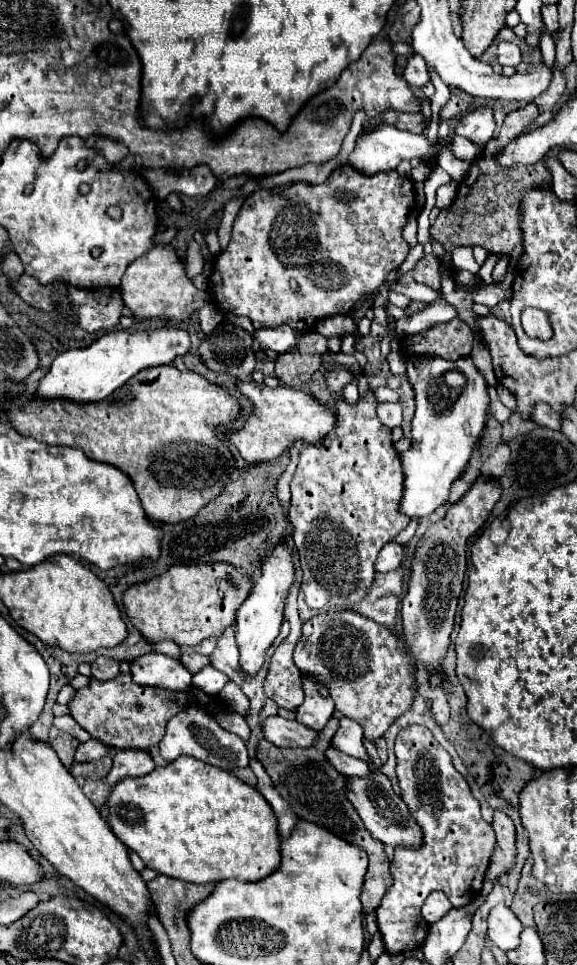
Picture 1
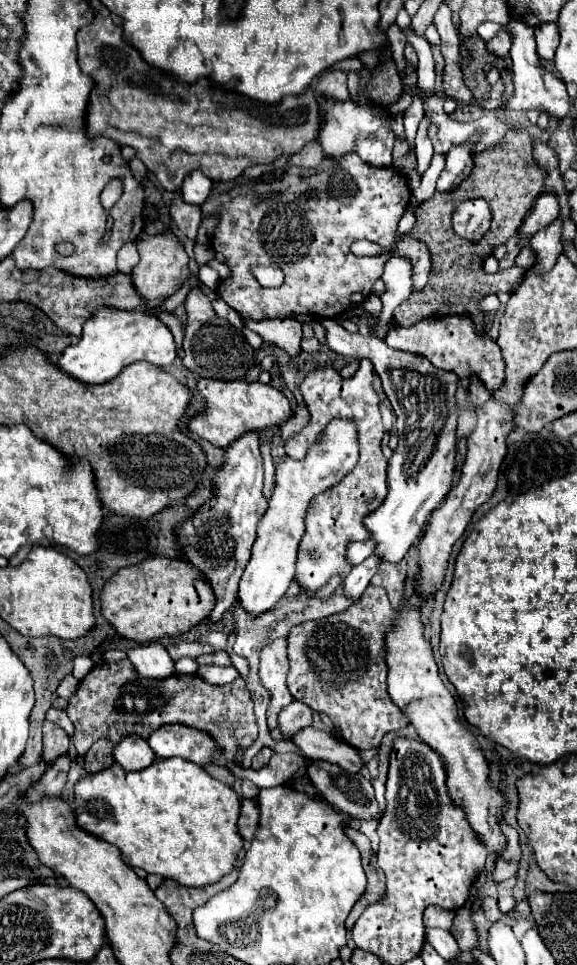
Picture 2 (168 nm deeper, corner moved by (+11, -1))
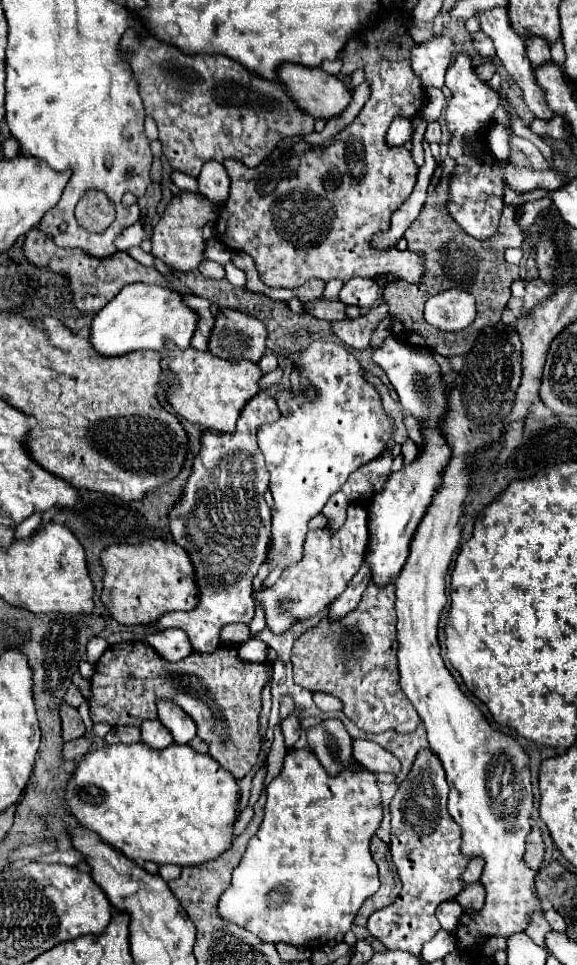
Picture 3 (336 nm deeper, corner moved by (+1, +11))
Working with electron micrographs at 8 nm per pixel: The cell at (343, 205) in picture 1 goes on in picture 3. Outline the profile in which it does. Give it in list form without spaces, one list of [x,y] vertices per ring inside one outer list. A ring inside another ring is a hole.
[[[391,12],[387,16],[387,20],[383,20],[377,28],[371,28],[367,34],[359,36],[359,38],[351,38],[341,54],[341,60],[343,60],[343,70],[341,74],[351,74],[355,72],[357,68],[363,68],[365,70],[365,76],[371,84],[371,100],[365,102],[365,106],[361,108],[359,116],[353,120],[353,124],[349,124],[343,132],[339,132],[337,136],[333,136],[329,142],[321,144],[321,146],[315,146],[315,148],[305,148],[305,150],[297,150],[297,154],[291,154],[289,158],[277,158],[277,160],[265,160],[261,162],[259,166],[255,168],[247,168],[243,166],[241,162],[237,160],[225,160],[223,166],[231,178],[231,190],[229,190],[229,198],[225,200],[223,206],[219,206],[217,210],[217,222],[215,222],[215,232],[217,232],[217,238],[229,248],[229,250],[243,250],[247,252],[253,260],[255,260],[255,268],[259,272],[259,278],[267,284],[267,286],[279,286],[279,288],[295,288],[295,286],[301,286],[305,284],[307,280],[313,280],[313,278],[319,278],[323,282],[329,282],[333,278],[339,278],[343,282],[355,278],[355,276],[361,276],[361,278],[379,278],[381,274],[395,274],[399,276],[401,280],[407,280],[411,284],[417,284],[423,280],[423,254],[415,252],[415,250],[399,250],[397,246],[389,246],[385,250],[377,250],[373,248],[373,238],[381,232],[387,232],[389,226],[391,226],[391,214],[409,198],[409,194],[413,192],[413,186],[415,186],[415,180],[417,180],[417,164],[413,162],[413,156],[409,150],[405,148],[389,148],[385,144],[385,134],[387,134],[387,128],[391,124],[391,120],[395,116],[403,116],[403,118],[413,118],[415,114],[419,114],[423,102],[425,102],[425,92],[421,90],[421,84],[419,84],[419,78],[413,74],[411,70],[411,62],[409,62],[409,50],[415,46],[413,40],[409,38],[407,30],[409,30],[409,22],[411,18],[407,18],[405,12]]]

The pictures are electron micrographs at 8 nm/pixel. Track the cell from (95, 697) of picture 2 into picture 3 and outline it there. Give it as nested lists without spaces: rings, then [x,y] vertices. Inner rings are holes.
[[[139,640],[113,644],[95,664],[95,674],[91,678],[91,698],[89,714],[93,724],[109,726],[141,726],[143,720],[153,720],[157,716],[157,702],[171,700],[181,706],[197,724],[197,736],[209,746],[209,756],[215,758],[225,770],[235,778],[243,778],[257,762],[261,750],[259,716],[261,716],[261,688],[267,682],[267,670],[259,662],[241,662],[235,648],[221,646],[211,654],[191,654],[181,662],[167,662],[155,654],[149,646]]]

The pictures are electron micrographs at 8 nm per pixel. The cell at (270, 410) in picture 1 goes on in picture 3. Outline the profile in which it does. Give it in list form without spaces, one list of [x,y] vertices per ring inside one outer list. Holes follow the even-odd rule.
[[[167,342],[167,350],[173,352],[173,358],[167,360],[169,370],[177,374],[179,386],[171,388],[167,392],[167,400],[173,406],[173,410],[195,424],[201,424],[203,428],[219,430],[223,434],[235,432],[235,422],[243,410],[243,406],[259,394],[259,380],[263,378],[263,372],[253,362],[227,362],[223,358],[211,356],[209,352],[199,352],[193,348],[179,350],[177,346],[171,346]]]

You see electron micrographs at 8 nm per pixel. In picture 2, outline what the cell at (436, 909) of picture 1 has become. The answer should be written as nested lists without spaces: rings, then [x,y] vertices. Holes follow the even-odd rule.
[[[429,906],[423,914],[425,928],[445,928],[445,930],[449,930],[451,924],[453,924],[453,918],[455,918],[453,910],[445,910],[445,908],[439,908],[439,906]]]

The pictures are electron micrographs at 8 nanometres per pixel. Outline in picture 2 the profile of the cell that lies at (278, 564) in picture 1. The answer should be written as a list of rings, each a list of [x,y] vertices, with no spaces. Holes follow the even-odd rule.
[[[351,418],[331,420],[321,432],[321,436],[309,446],[303,460],[293,460],[289,456],[277,460],[275,488],[269,498],[267,512],[257,524],[257,540],[253,544],[253,554],[239,584],[239,602],[249,614],[263,614],[283,598],[291,580],[295,578],[297,548],[305,534],[305,516],[309,502],[317,494],[339,484],[355,468],[357,460],[357,426]]]

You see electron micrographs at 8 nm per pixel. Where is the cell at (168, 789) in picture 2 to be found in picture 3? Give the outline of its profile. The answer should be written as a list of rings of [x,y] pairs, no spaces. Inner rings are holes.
[[[143,742],[129,746],[103,746],[89,752],[79,762],[67,786],[67,804],[79,824],[97,832],[105,842],[131,860],[151,860],[177,866],[201,866],[231,848],[237,802],[237,780],[231,778],[231,774],[211,756],[195,752],[189,744],[171,744],[165,750],[149,750]]]

